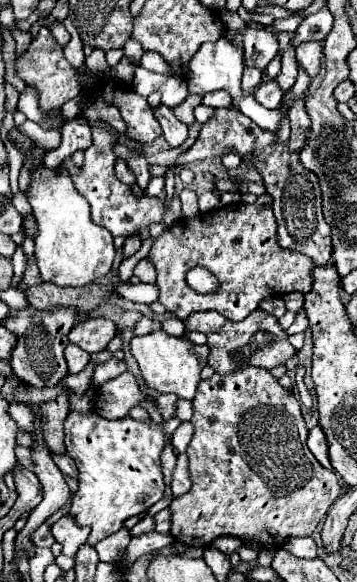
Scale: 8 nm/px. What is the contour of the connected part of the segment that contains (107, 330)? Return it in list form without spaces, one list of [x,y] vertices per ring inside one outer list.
[[[87,318],[73,326],[69,332],[69,342],[77,344],[89,354],[101,352],[107,348],[107,344],[113,340],[117,326],[107,318]]]

